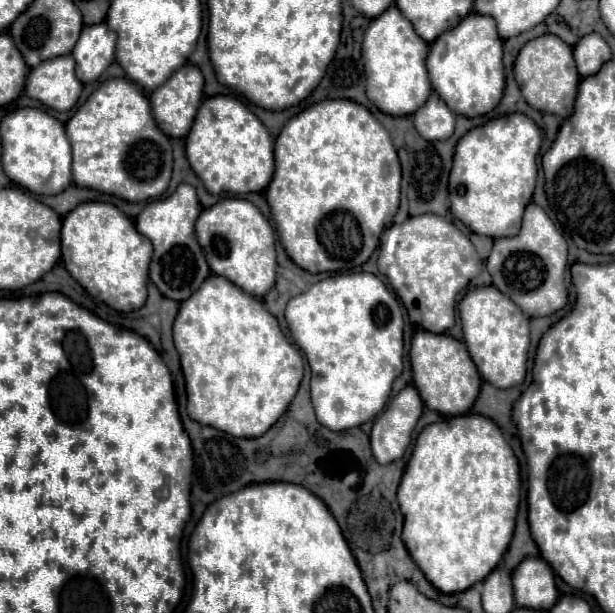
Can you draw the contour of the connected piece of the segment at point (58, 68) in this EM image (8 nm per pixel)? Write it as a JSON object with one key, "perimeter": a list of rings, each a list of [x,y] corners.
{"perimeter":[[[62,55],[30,69],[26,79],[26,95],[54,111],[70,111],[82,91],[82,83],[74,75],[74,57]]]}

